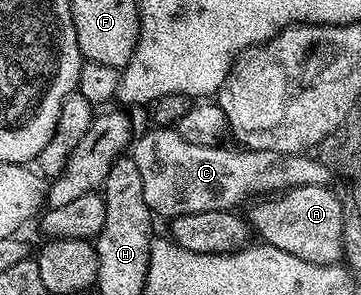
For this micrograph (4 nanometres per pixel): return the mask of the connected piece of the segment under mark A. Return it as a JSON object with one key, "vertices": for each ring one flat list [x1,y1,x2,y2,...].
{"vertices":[[300,186,273,198,258,198,249,205,248,223,263,244,270,244,284,254,304,258,318,266,337,264,343,259,342,235,344,234,343,197,333,192,333,187]]}

